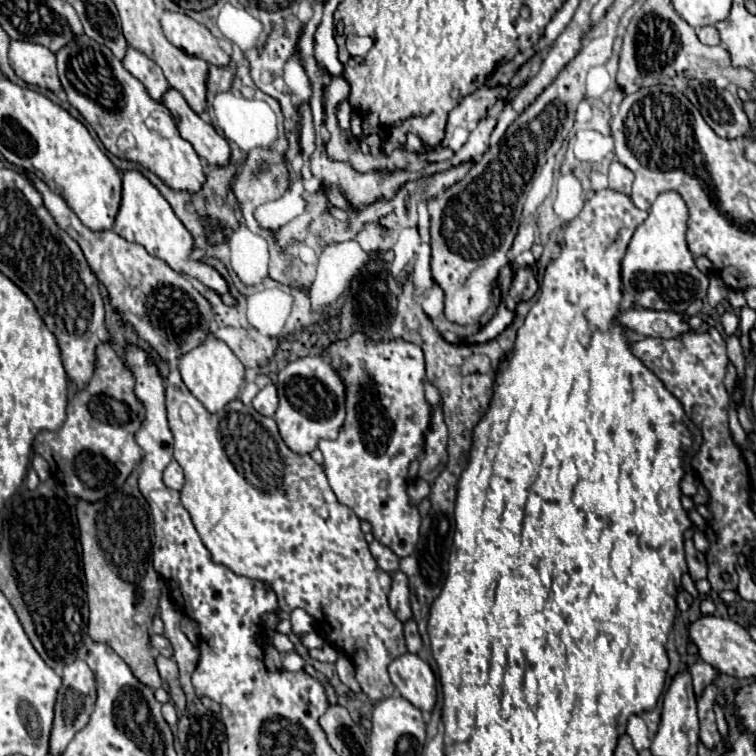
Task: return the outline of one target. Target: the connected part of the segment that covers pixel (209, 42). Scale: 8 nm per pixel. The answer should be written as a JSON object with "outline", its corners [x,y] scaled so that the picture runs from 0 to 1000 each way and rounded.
{"outline":[[[216,16],[213,34],[216,34],[221,53],[229,61],[242,63],[247,71],[261,74],[290,90],[306,82],[306,74],[290,61],[287,50],[269,32],[253,26],[247,19]]]}

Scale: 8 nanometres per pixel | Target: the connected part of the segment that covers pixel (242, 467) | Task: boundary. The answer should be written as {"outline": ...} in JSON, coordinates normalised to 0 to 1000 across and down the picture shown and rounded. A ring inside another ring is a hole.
{"outline":[[[231,479],[224,481],[224,489],[218,532],[224,566],[231,577],[231,608],[245,624],[239,664],[253,680],[282,743],[300,749],[313,762],[353,772],[366,786],[372,810],[382,812],[390,804],[401,804],[414,817],[425,844],[467,876],[470,897],[488,926],[501,929],[520,921],[522,907],[512,892],[512,881],[520,870],[538,862],[533,825],[512,799],[517,759],[501,754],[470,677],[446,664],[427,619],[409,601],[388,601],[380,593],[361,553],[345,550],[337,540],[321,537],[316,529],[300,534],[287,548],[276,548],[245,513]]]}

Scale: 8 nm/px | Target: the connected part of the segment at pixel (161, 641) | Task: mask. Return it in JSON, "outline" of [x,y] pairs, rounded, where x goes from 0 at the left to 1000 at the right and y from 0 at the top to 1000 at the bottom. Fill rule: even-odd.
{"outline":[[[200,841],[197,844],[197,852],[200,852],[202,860],[208,860],[210,865],[216,865],[218,870],[226,870],[229,868],[229,857],[226,857],[226,852],[224,852],[221,844],[216,844],[216,841]]]}

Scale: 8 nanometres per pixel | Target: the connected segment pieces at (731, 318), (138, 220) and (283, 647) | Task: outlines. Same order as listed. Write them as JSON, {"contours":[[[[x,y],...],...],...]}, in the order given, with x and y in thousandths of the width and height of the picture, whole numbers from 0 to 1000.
{"contours":[[[[959,413],[954,418],[954,429],[956,429],[956,437],[962,444],[972,444],[978,437],[978,421],[970,413]]],[[[181,225],[163,228],[163,265],[160,265],[160,275],[157,275],[157,283],[155,283],[149,304],[157,312],[163,312],[165,317],[187,323],[200,339],[213,341],[231,360],[245,362],[245,365],[261,370],[263,376],[269,376],[271,381],[282,384],[295,397],[295,402],[300,402],[300,405],[311,405],[313,402],[311,394],[303,386],[303,378],[300,378],[298,368],[282,352],[255,341],[258,317],[255,317],[253,307],[231,286],[231,280],[226,278],[224,267],[210,257],[210,251]]],[[[364,839],[364,857],[372,862],[372,865],[380,865],[380,862],[390,862],[390,854],[388,849],[377,841],[377,839]]]]}

